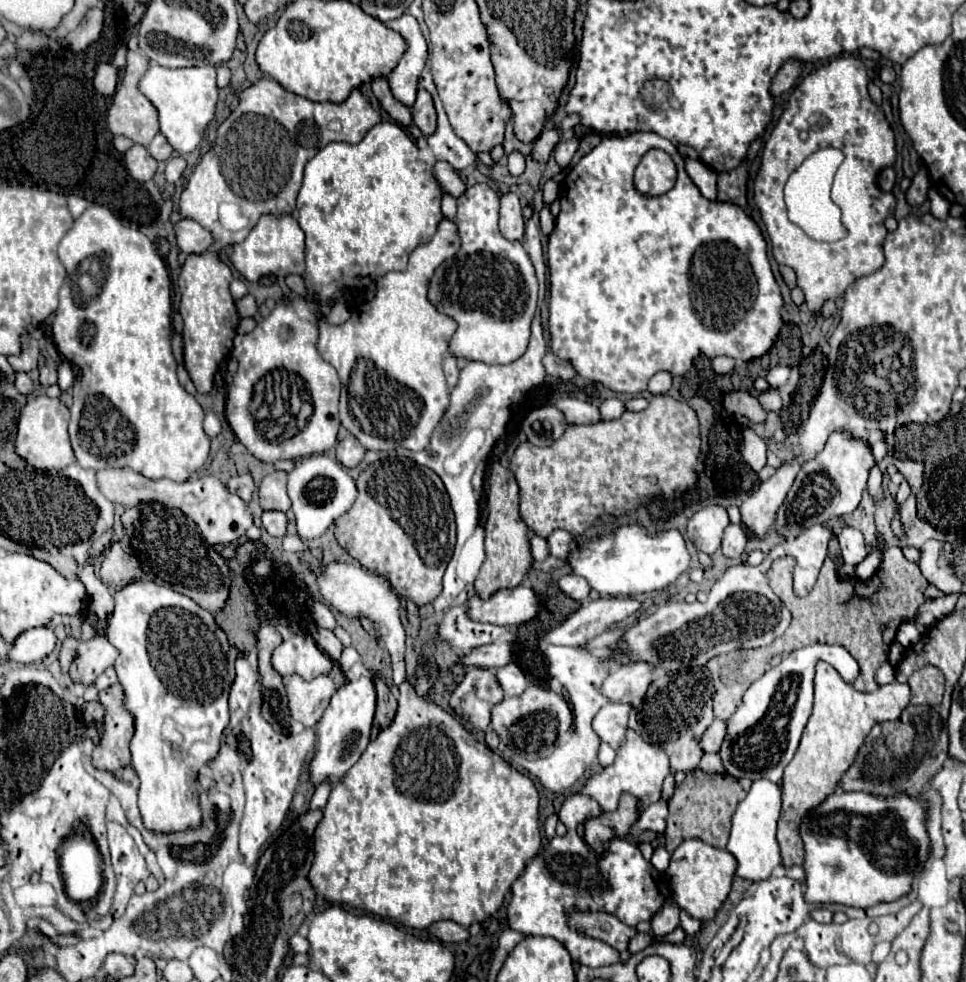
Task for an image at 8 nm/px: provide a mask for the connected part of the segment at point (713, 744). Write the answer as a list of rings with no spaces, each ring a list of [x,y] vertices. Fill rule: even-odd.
[[[715,720],[707,728],[707,734],[701,738],[703,752],[717,752],[721,748],[725,736],[727,736],[727,720]]]

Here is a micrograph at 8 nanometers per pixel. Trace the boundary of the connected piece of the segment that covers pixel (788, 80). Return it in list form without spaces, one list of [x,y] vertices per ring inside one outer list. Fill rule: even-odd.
[[[787,60],[779,70],[777,70],[777,74],[775,74],[775,78],[773,78],[773,82],[771,82],[771,96],[779,96],[779,94],[783,94],[783,92],[787,92],[795,82],[797,82],[797,78],[799,78],[799,74],[801,74],[801,62],[799,60]]]

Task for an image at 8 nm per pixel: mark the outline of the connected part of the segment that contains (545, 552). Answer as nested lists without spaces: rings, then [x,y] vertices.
[[[531,536],[531,554],[537,562],[543,562],[547,556],[549,556],[549,544],[545,538],[539,538],[539,536]]]

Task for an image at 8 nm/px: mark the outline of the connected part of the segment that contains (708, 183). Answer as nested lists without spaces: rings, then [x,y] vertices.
[[[685,158],[685,168],[687,168],[687,174],[693,178],[693,182],[699,186],[699,190],[703,190],[703,196],[715,200],[717,174],[709,166],[705,166],[701,160],[691,160],[691,158]]]

